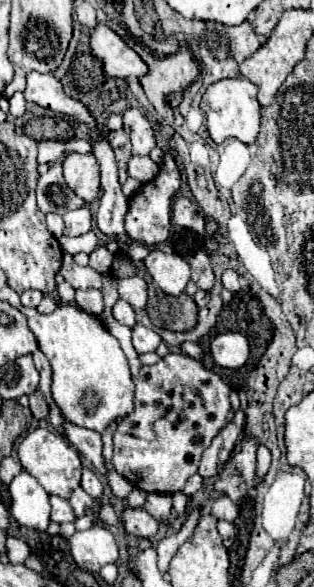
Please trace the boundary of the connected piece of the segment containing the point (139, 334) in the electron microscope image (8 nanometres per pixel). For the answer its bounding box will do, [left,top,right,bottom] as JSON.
[132,324,162,354]

